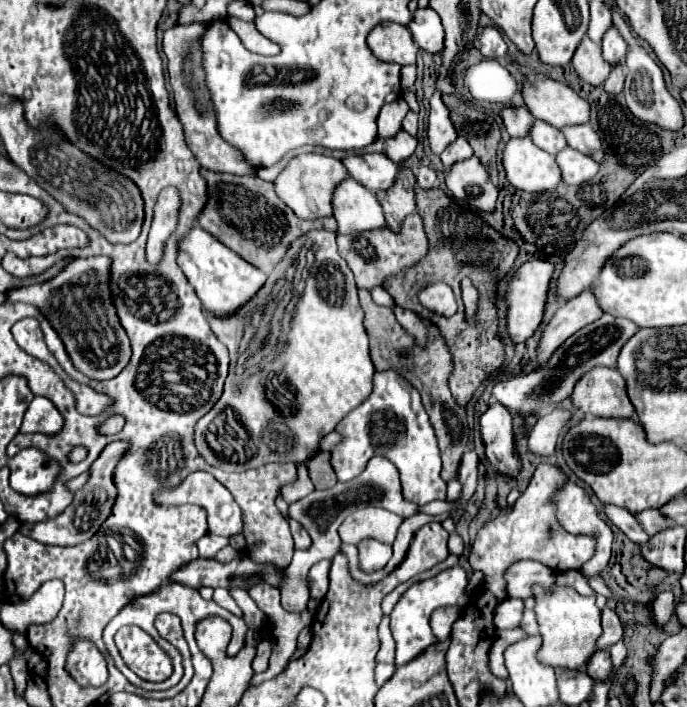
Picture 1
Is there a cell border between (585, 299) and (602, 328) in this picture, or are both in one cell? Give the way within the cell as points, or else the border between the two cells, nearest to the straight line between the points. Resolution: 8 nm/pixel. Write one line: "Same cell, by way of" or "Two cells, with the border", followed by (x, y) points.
Two cells, with the border (565, 343), (573, 333), (577, 333), (579, 329), (583, 329), (583, 327), (590, 325), (593, 321), (597, 321), (604, 313)

